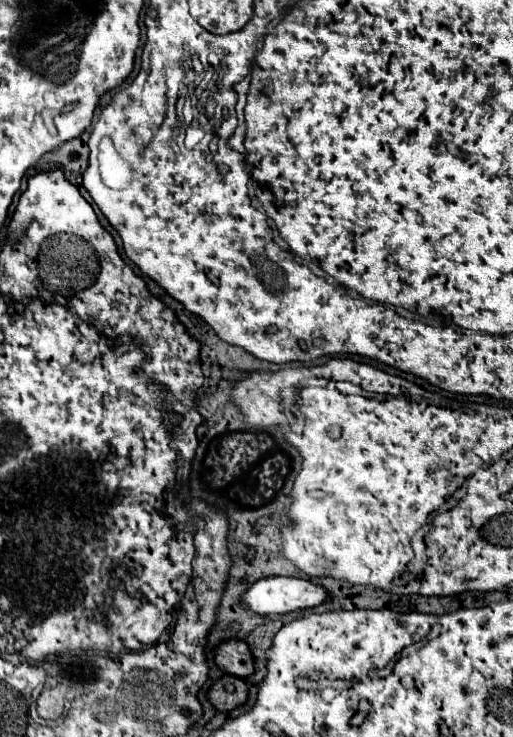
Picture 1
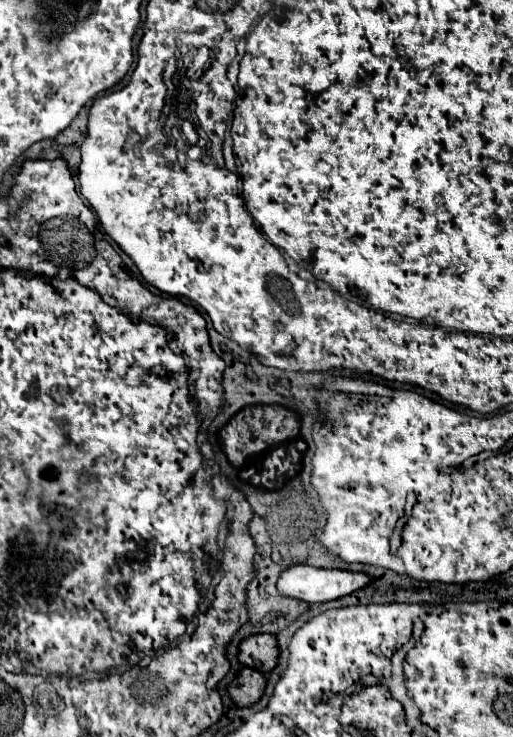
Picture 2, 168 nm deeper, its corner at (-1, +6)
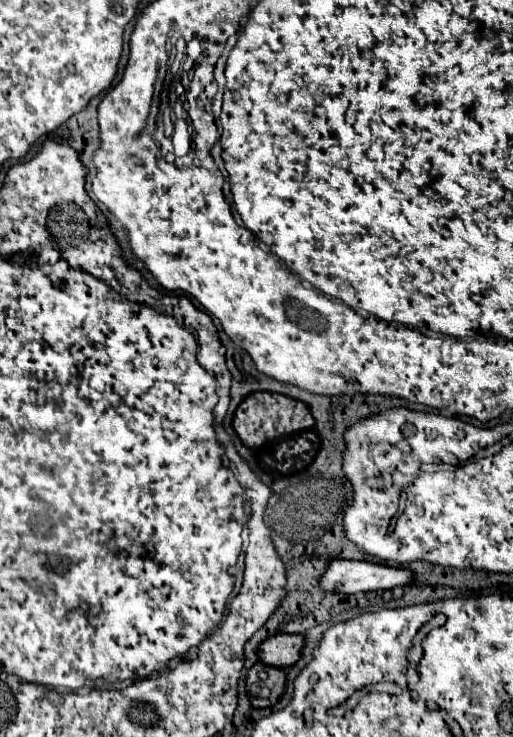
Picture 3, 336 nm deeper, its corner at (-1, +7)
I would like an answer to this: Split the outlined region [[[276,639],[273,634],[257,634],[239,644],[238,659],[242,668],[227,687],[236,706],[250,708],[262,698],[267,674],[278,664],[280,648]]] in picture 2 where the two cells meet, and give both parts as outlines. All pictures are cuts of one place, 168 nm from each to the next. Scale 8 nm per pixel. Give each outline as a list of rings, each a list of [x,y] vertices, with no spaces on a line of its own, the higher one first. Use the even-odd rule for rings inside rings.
[[[257,634],[244,639],[239,644],[240,666],[267,675],[278,664],[280,648],[276,639],[276,635],[273,634]]]
[[[242,667],[233,680],[227,687],[232,701],[240,708],[250,708],[262,698],[267,675],[252,668]]]

